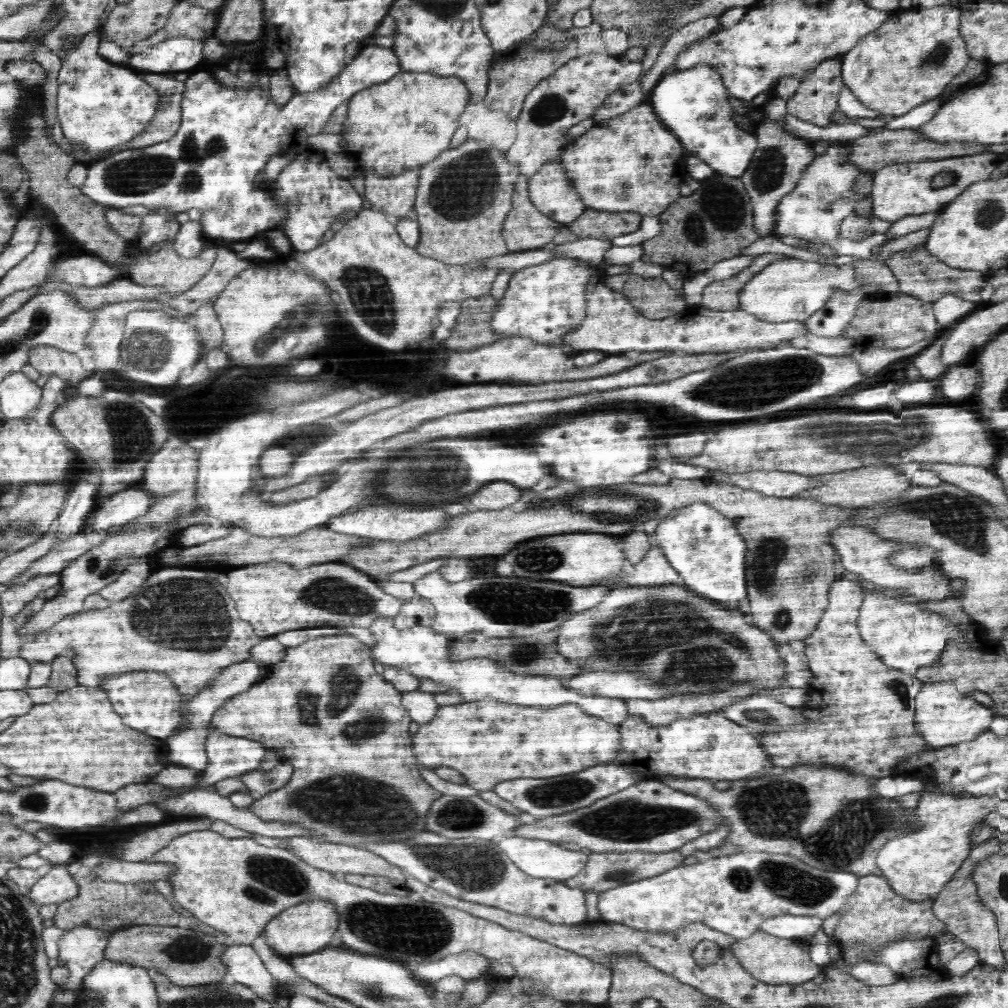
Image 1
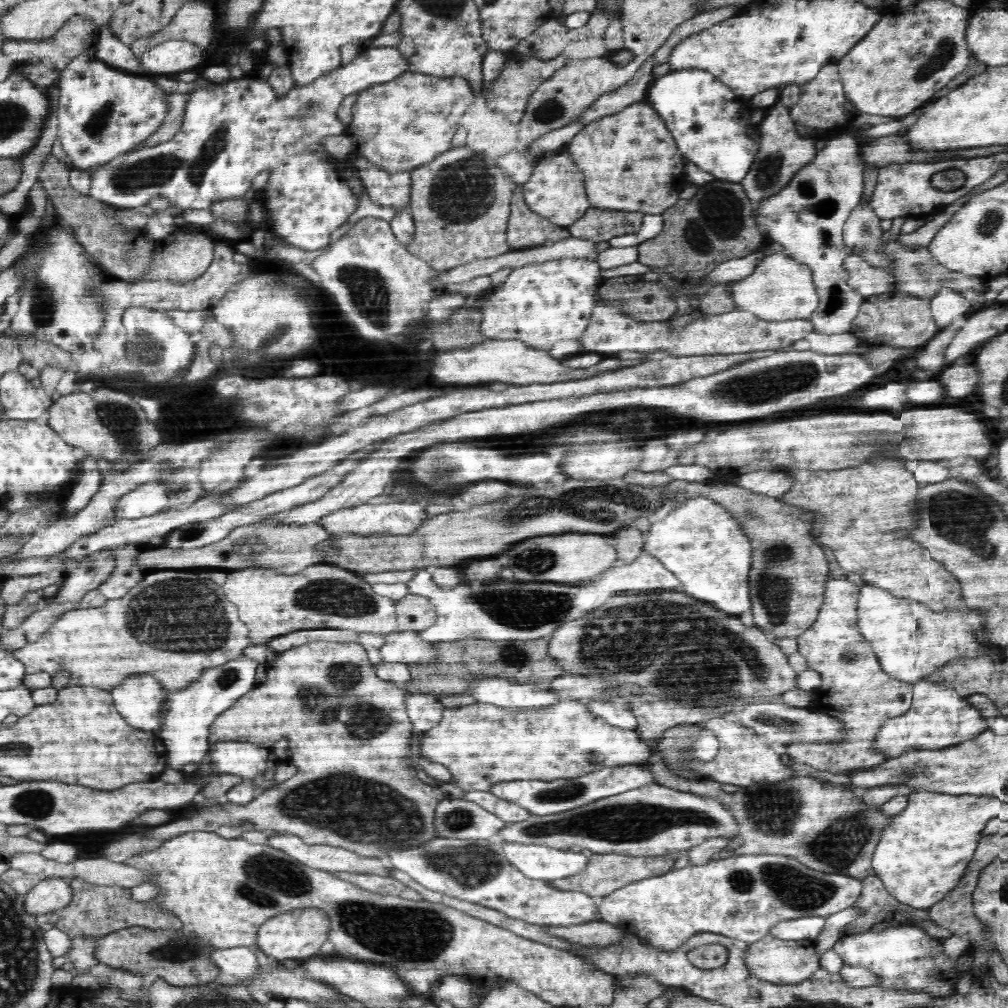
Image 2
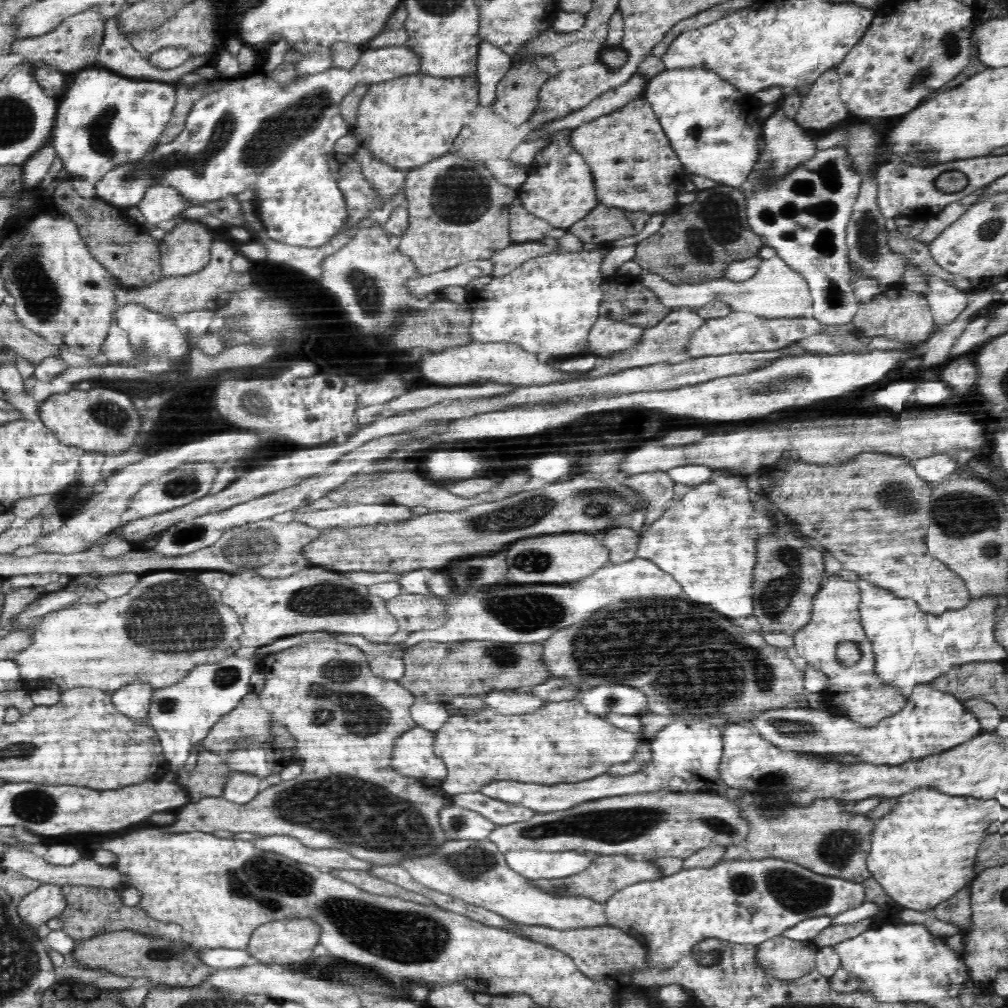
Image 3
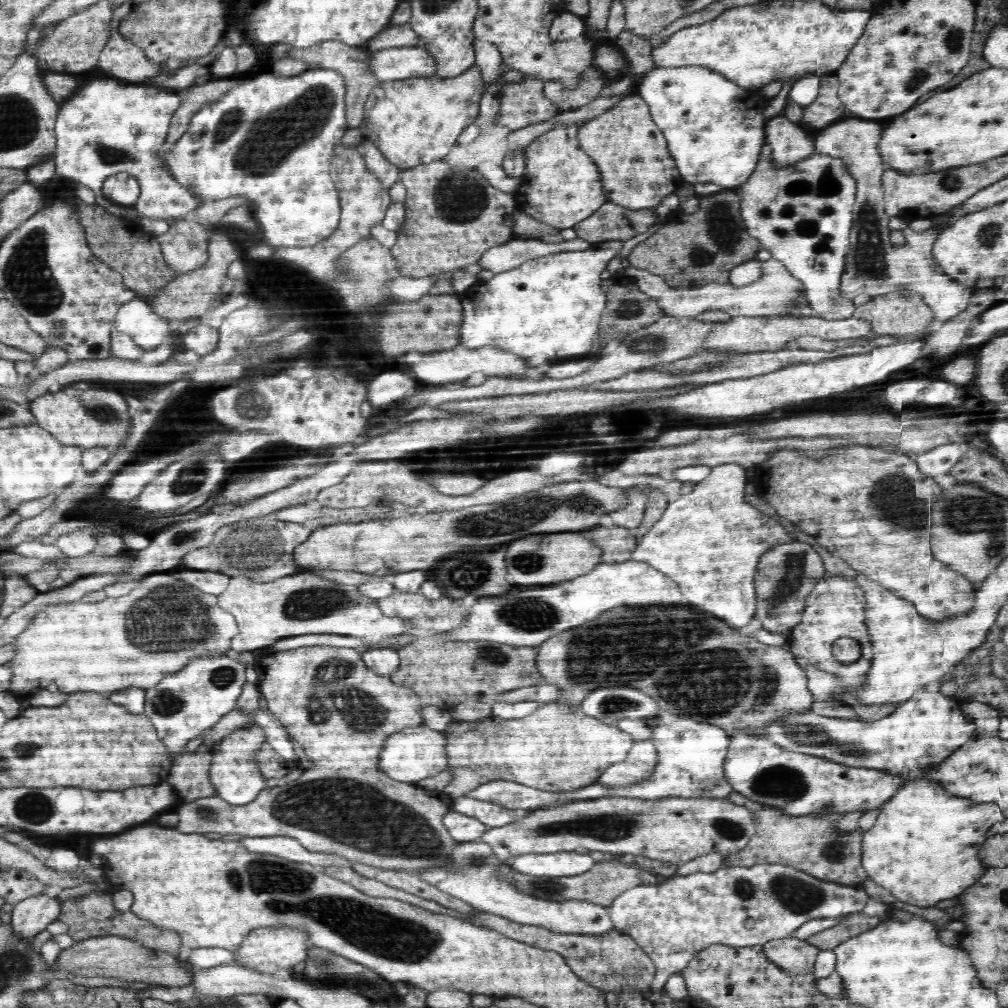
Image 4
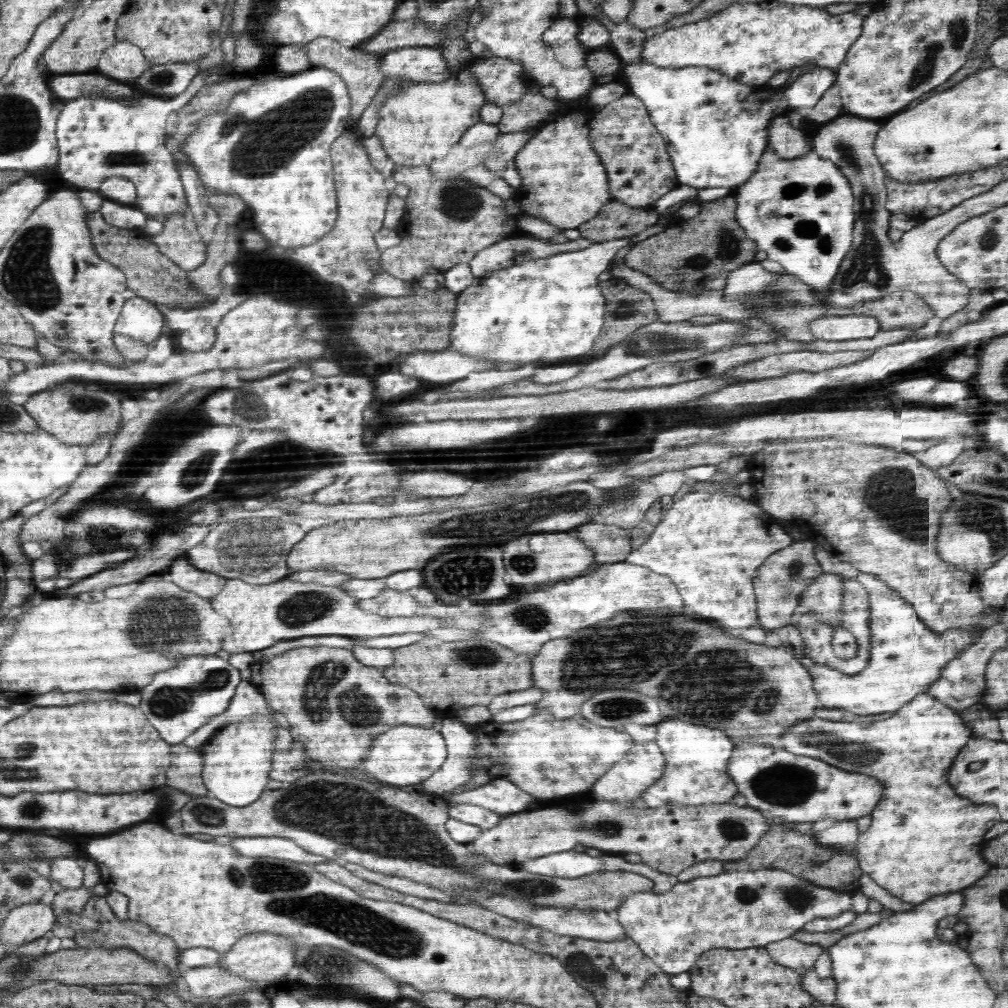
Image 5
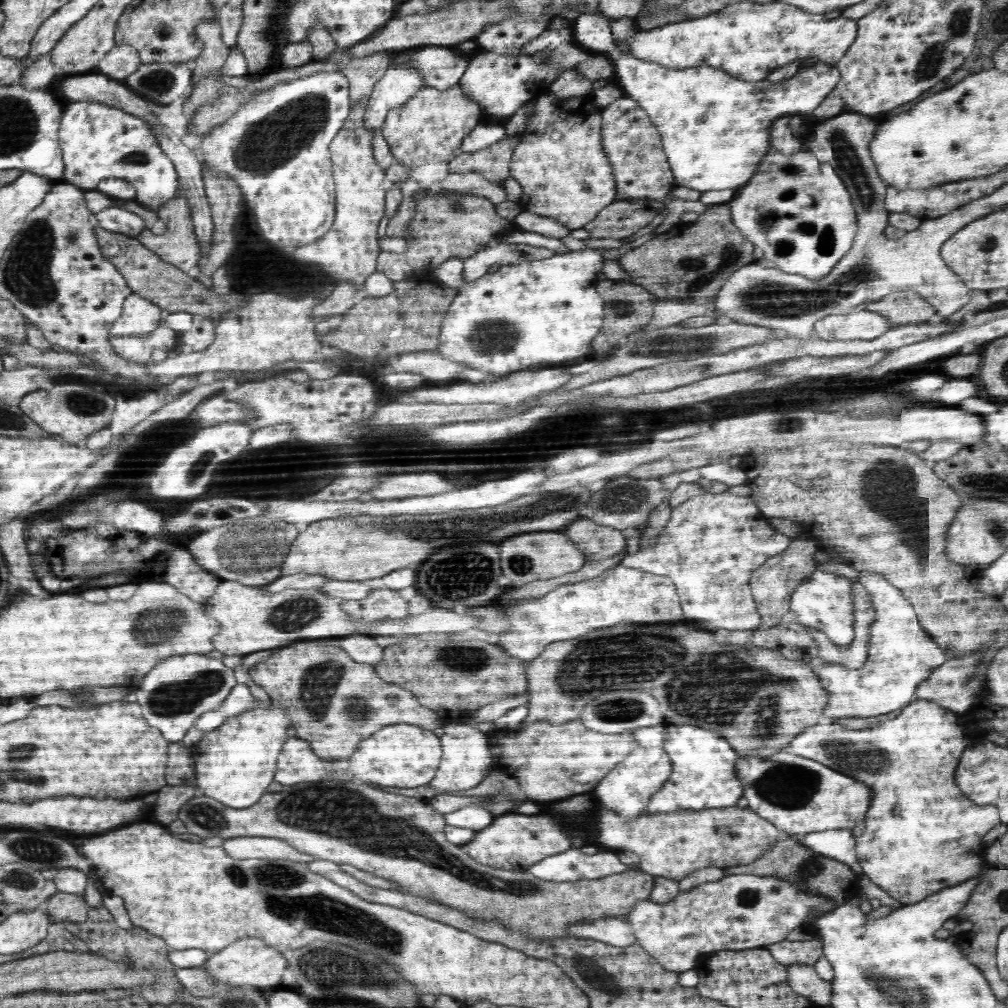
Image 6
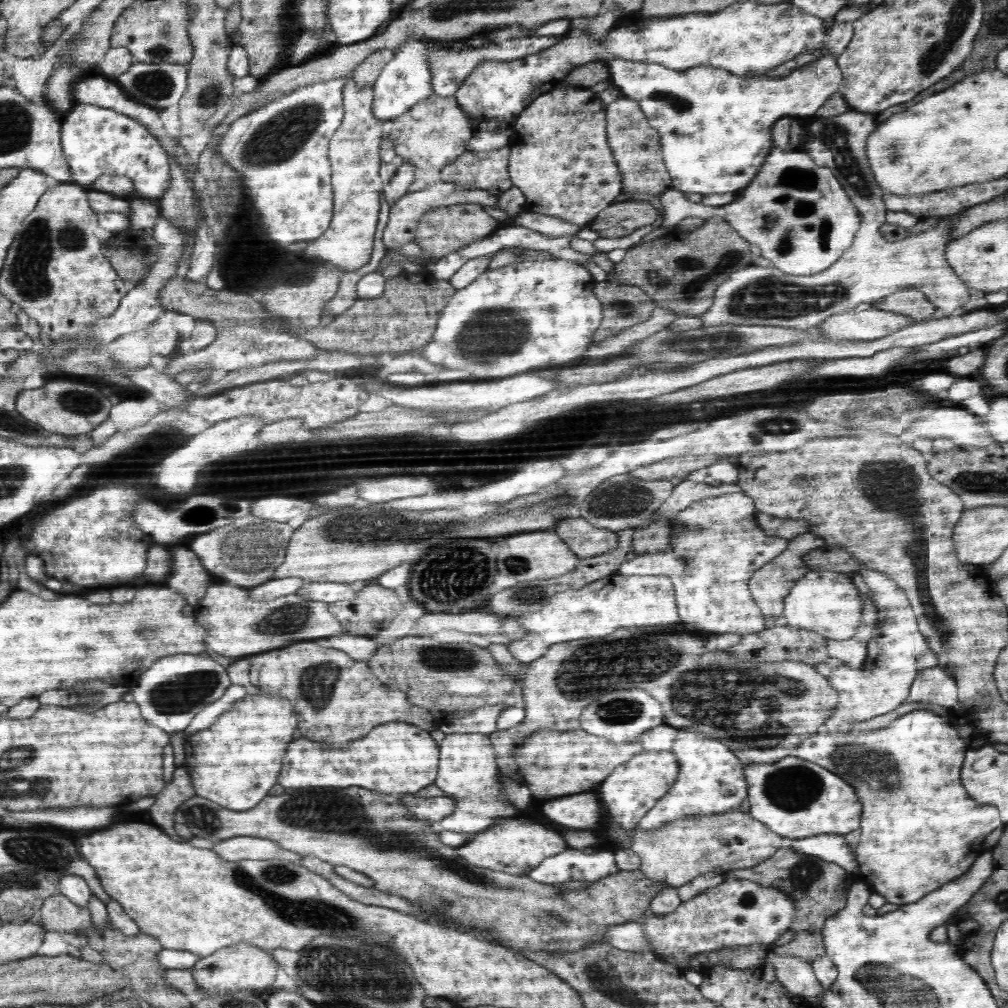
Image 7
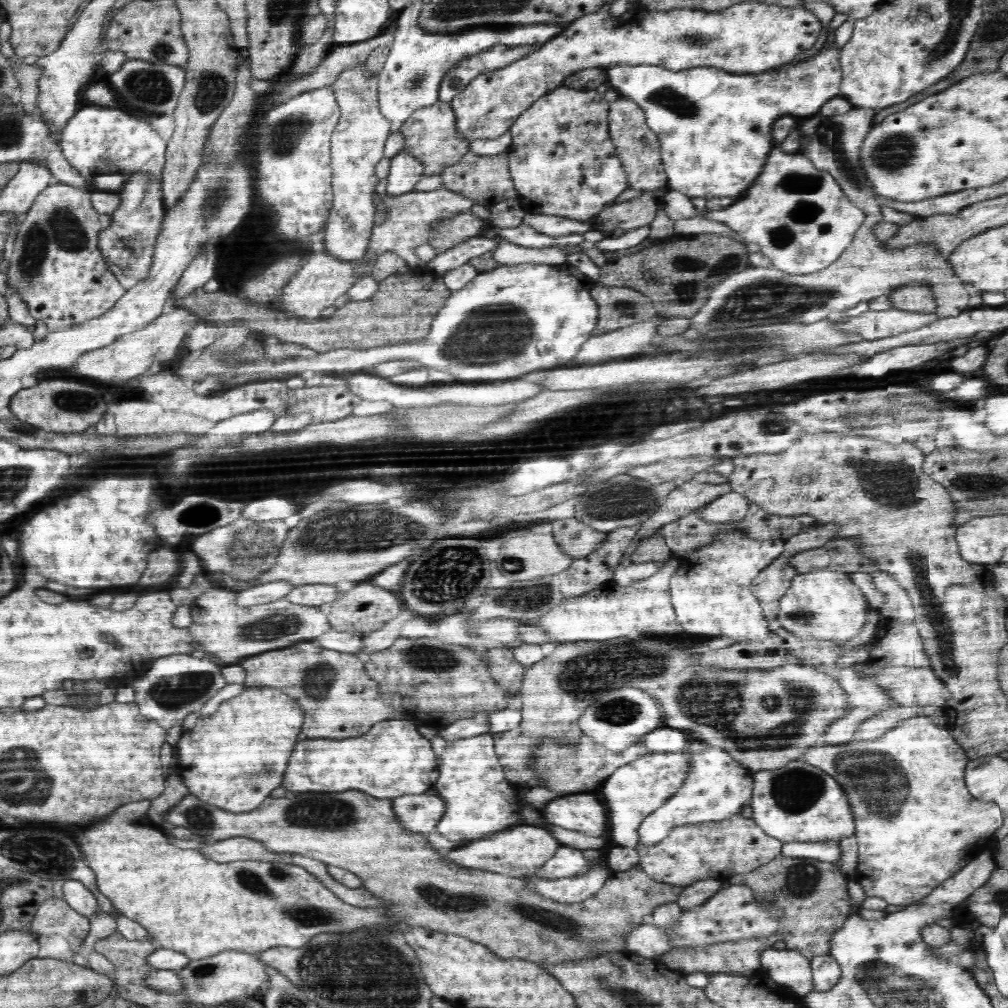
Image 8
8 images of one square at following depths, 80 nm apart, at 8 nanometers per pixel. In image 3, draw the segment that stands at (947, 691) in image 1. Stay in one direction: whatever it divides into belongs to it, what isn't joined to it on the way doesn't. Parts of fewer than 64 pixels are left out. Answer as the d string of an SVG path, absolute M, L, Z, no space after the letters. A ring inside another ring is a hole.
M924 683L916 684L912 694L907 698L905 707L900 712L882 719L876 726L864 727L846 716L838 715L838 713L830 716L826 712L818 712L818 710L810 710L810 708L768 710L766 714L762 714L760 718L754 720L754 726L758 728L762 738L776 744L784 752L847 754L847 756L855 756L857 762L892 767L906 765L906 762L912 762L912 760L918 760L918 758L926 758L926 756L932 756L932 754L946 752L946 750L962 744L962 742L968 742L968 740L978 735L978 732L981 733L978 719L974 714L968 712L962 704L962 701L958 700L953 694L942 692L936 688L932 689L930 683Z

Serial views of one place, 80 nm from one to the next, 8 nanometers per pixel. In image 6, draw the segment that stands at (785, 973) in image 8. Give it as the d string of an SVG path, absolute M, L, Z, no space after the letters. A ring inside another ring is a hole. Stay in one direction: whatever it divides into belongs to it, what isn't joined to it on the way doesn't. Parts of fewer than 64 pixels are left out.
M812 964L786 965L786 978L787 983L796 994L805 996L805 998L810 999L810 1001L818 1007L824 1007L829 1004L831 994L833 993L832 983L821 979Z

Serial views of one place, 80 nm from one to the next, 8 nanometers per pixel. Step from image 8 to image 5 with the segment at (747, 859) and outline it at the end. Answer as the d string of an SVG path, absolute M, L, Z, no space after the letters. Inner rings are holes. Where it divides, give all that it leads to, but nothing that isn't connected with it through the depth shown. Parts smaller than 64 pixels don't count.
M594 800L594 802L586 802L586 806L580 804L576 808L544 808L544 810L506 816L498 826L482 829L468 848L472 848L469 852L483 854L491 863L506 864L520 869L520 864L530 858L574 850L576 845L580 844L586 848L604 850L608 854L634 852L641 856L646 866L664 874L677 876L688 866L704 860L719 860L723 863L744 860L748 852L759 844L761 837L765 836L771 828L772 823L757 809L739 808L733 803L701 806L667 805L658 809L635 803L631 808L626 809L620 807L618 803Z

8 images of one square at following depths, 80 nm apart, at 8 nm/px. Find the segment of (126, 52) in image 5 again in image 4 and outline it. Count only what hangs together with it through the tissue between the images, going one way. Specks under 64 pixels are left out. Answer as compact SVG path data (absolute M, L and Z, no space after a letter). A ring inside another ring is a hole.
M116 28L110 32L108 44L102 49L97 66L114 79L120 78L120 81L129 83L155 77L160 68L160 65L148 60L142 49L120 36Z

